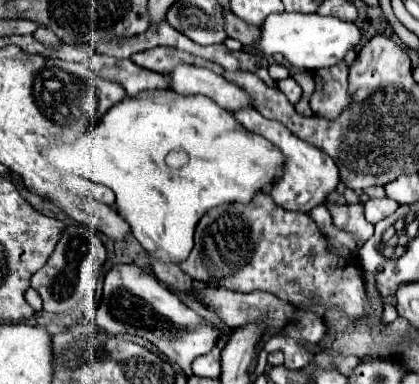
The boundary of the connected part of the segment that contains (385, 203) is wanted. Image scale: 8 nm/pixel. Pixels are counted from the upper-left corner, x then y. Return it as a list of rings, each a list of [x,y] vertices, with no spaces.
[[[370,198],[366,200],[364,204],[364,212],[366,212],[366,220],[376,224],[380,222],[382,218],[394,214],[398,208],[398,204],[392,200],[392,198]]]

